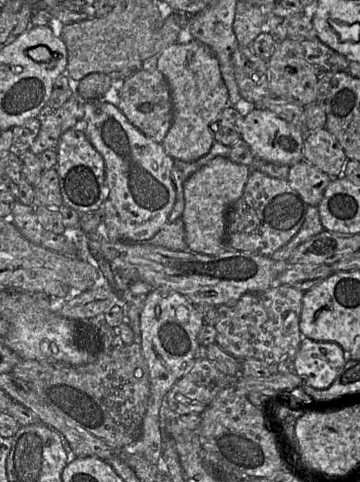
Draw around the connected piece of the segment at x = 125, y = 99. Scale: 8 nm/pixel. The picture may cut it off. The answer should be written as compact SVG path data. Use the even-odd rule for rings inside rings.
M138 70L128 76L118 92L118 108L128 121L157 143L165 138L172 123L172 102L169 85L158 70Z

